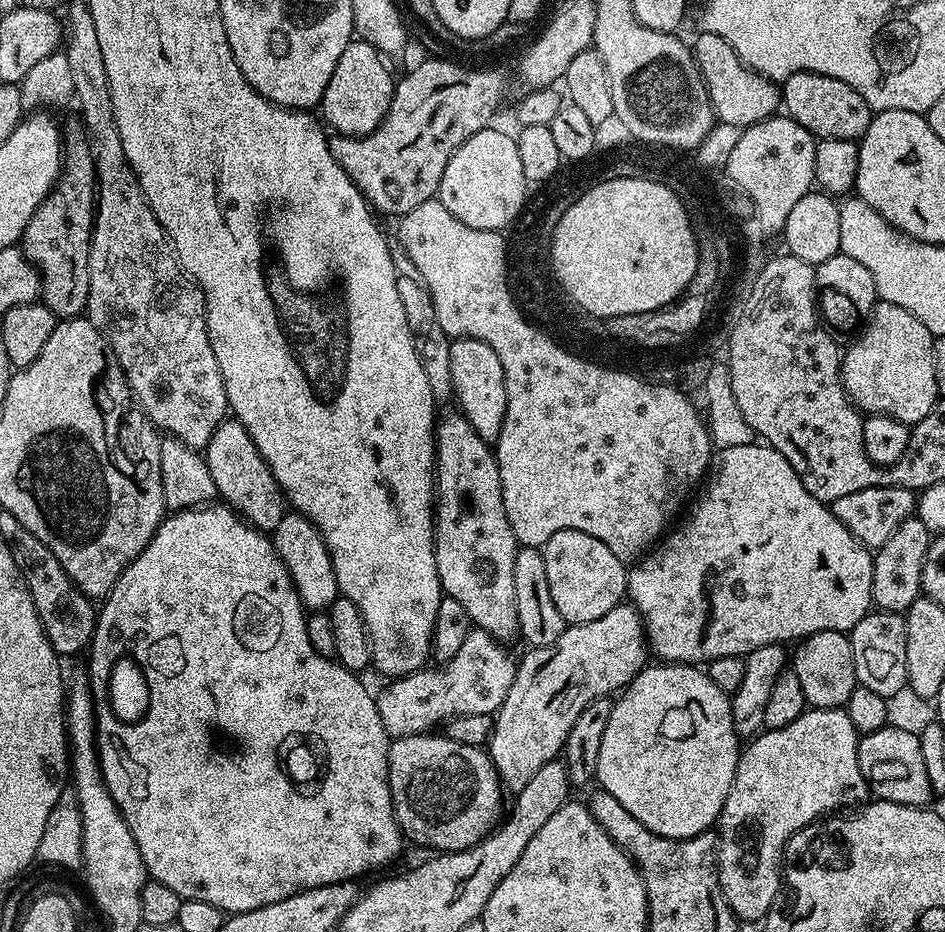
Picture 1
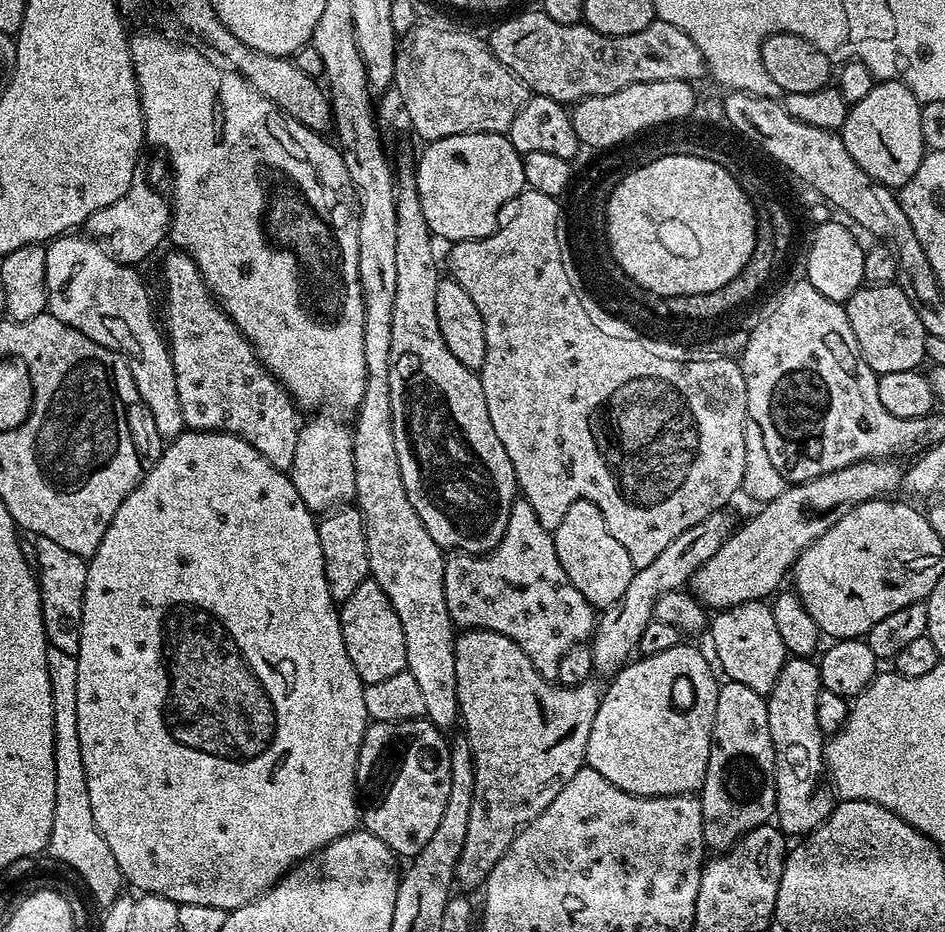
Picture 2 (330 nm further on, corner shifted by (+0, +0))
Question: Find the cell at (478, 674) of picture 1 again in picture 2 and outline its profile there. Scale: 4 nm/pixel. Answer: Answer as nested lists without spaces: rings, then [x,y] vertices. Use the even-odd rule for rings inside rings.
[[[523,498],[513,501],[510,522],[506,522],[506,534],[502,534],[502,542],[498,542],[493,552],[486,552],[483,556],[452,554],[445,559],[444,589],[446,610],[450,610],[450,618],[457,629],[485,628],[506,634],[506,638],[522,646],[543,680],[556,680],[562,654],[566,654],[566,650],[575,644],[585,643],[591,637],[598,619],[597,609],[586,602],[586,598],[574,590],[574,582],[566,578],[566,570],[562,570],[562,562],[558,562],[553,533],[538,522],[538,514],[534,514],[530,502]]]

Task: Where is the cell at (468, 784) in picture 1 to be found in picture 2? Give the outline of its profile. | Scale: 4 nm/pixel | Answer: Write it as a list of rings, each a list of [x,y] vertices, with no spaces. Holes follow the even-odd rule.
[[[427,718],[418,720],[377,720],[369,723],[368,729],[364,732],[362,738],[362,746],[358,754],[358,762],[356,763],[356,787],[359,792],[359,807],[362,809],[362,828],[363,831],[374,834],[374,838],[382,838],[382,842],[386,842],[386,846],[390,846],[390,850],[395,852],[397,857],[411,858],[418,854],[418,850],[422,850],[422,846],[426,846],[426,842],[430,842],[434,830],[438,827],[438,822],[442,822],[442,810],[446,810],[446,798],[450,798],[450,744],[446,739],[445,733],[441,729],[435,728]]]

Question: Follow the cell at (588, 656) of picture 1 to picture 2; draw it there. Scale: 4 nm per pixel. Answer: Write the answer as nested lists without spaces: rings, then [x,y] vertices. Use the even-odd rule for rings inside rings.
[[[891,459],[886,460],[860,460],[857,464],[846,466],[842,470],[834,470],[825,476],[819,476],[816,480],[793,484],[785,487],[785,492],[780,492],[757,516],[752,516],[744,525],[737,527],[729,535],[728,539],[718,546],[718,554],[710,558],[693,574],[690,581],[690,591],[705,609],[719,610],[721,608],[733,608],[739,604],[745,604],[747,600],[767,601],[781,587],[780,582],[789,575],[792,565],[834,522],[838,522],[850,510],[854,510],[859,504],[865,504],[868,500],[887,497],[902,484],[902,468],[899,463]]]

